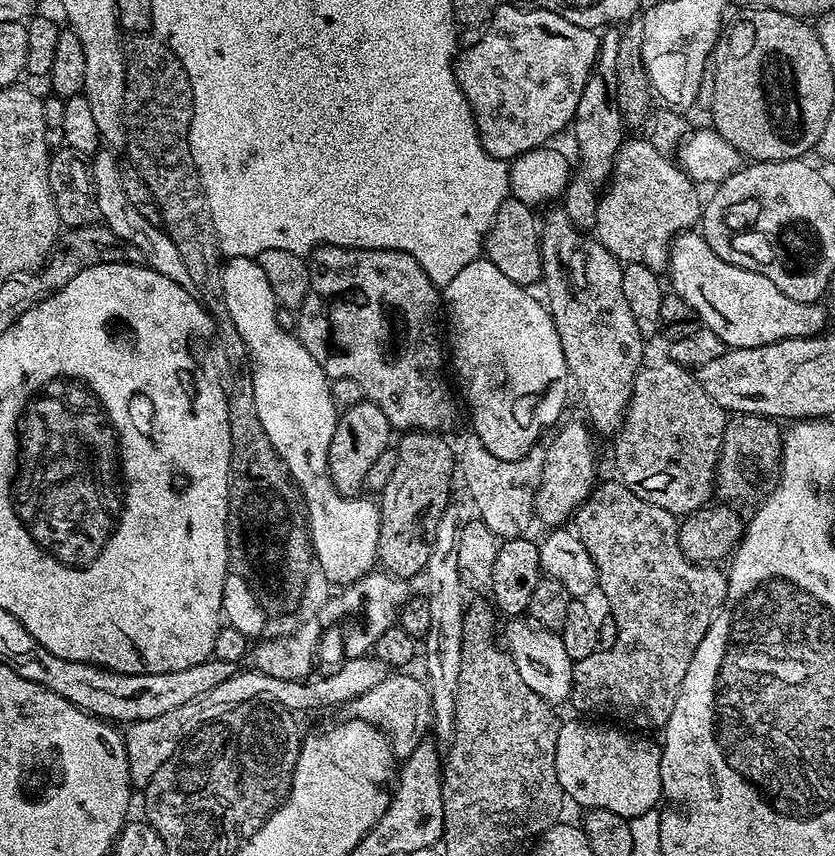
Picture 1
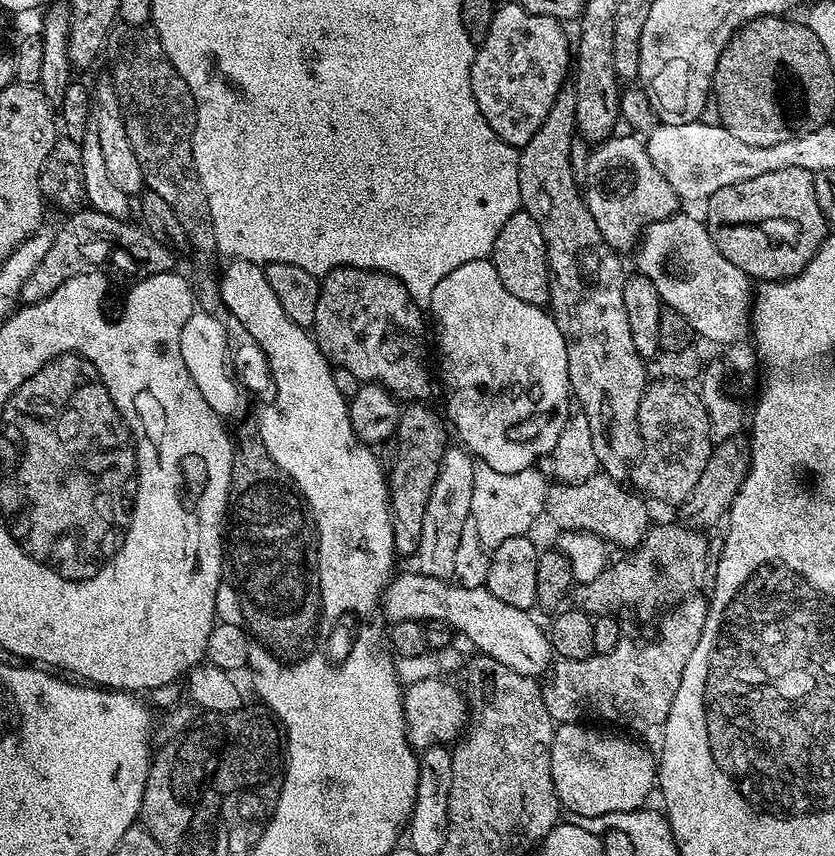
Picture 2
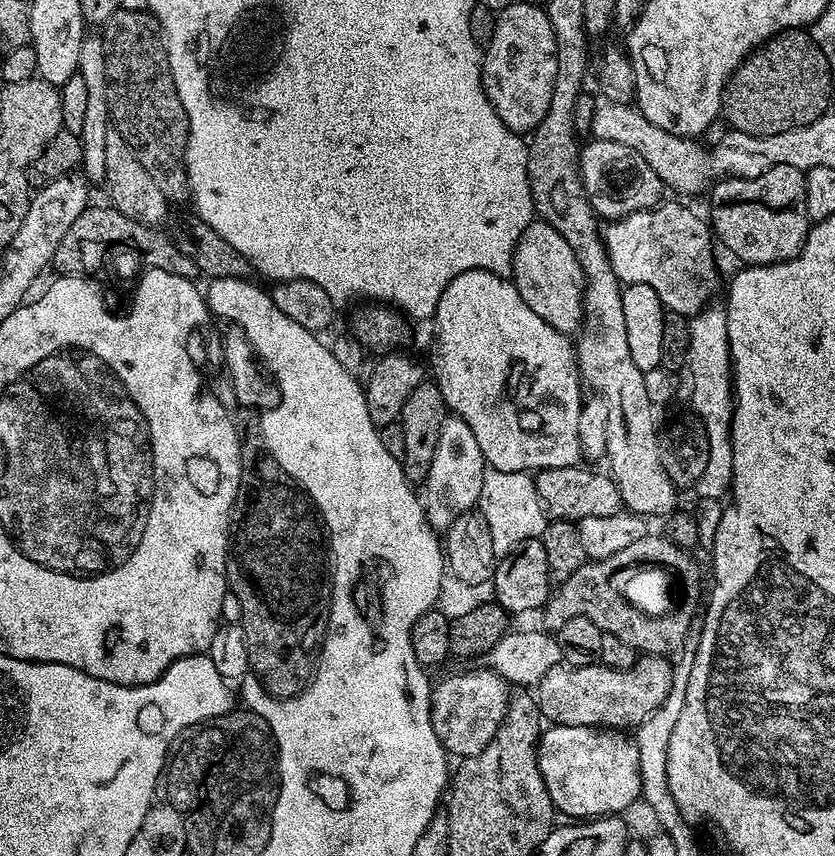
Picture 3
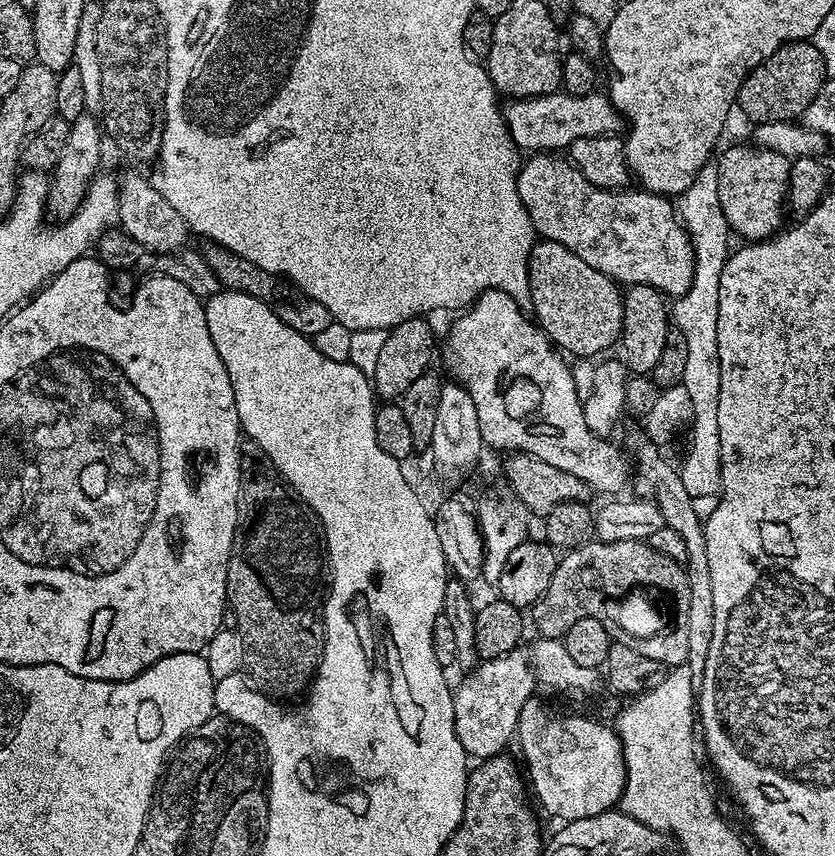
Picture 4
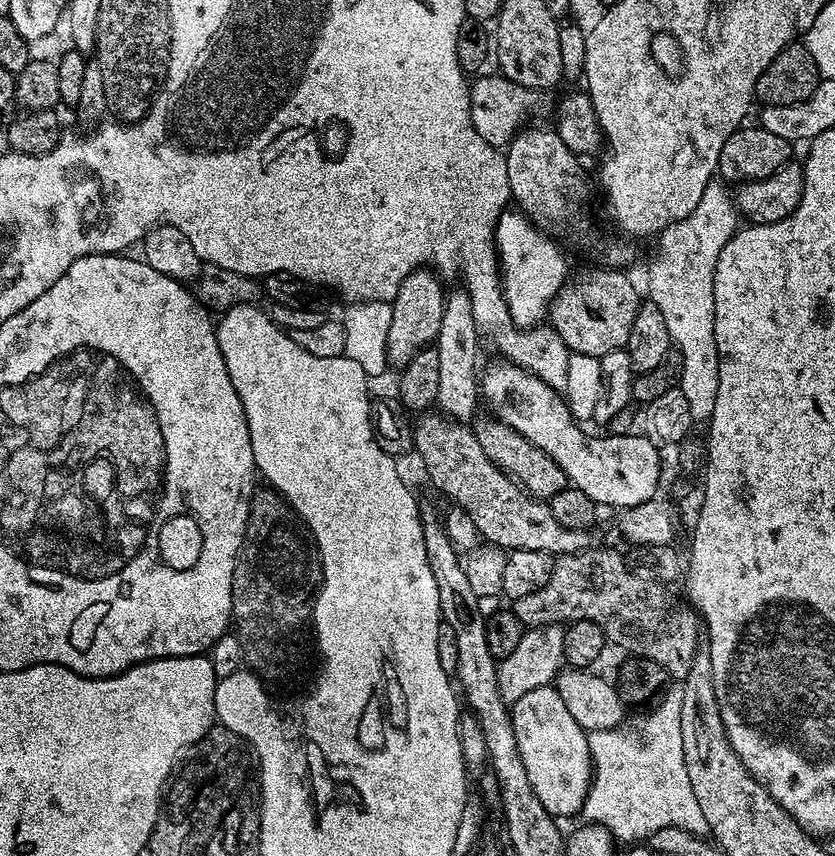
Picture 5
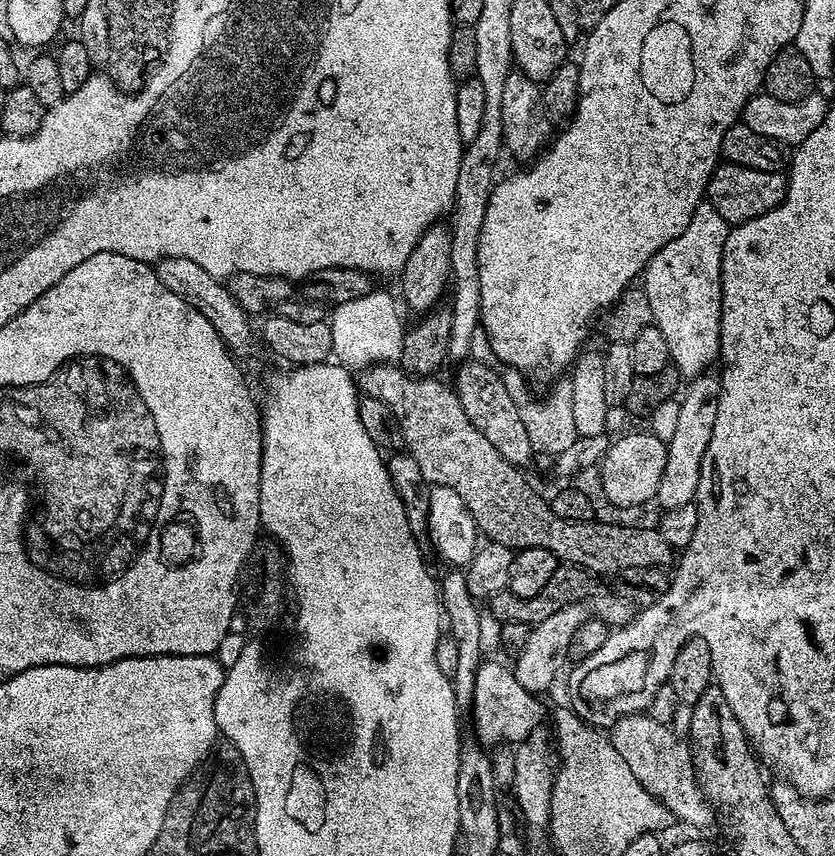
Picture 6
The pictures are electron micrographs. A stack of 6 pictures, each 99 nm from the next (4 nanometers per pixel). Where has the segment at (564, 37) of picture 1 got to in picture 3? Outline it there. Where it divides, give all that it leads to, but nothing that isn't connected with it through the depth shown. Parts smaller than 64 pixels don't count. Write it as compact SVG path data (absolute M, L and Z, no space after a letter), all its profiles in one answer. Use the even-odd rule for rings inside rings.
M517 2L509 8L499 9L492 41L482 52L480 78L490 106L511 132L531 134L542 118L546 118L546 110L550 110L550 98L554 94L554 74L558 74L558 54L554 46L554 30L550 30L550 18L543 7L539 3Z

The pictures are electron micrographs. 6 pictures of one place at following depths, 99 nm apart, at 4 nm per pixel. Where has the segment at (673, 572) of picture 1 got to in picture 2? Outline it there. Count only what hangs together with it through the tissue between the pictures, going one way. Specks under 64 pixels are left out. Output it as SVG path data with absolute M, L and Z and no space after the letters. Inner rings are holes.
M597 474L577 484L553 483L548 490L547 519L557 524L557 529L570 532L593 532L609 545L635 550L650 531L645 501L635 491L624 489L625 485L609 476ZM700 594L686 596L671 610L663 613L664 621L661 622L660 629L657 630L653 640L621 638L618 646L614 646L614 650L597 652L595 656L585 660L557 659L550 669L550 675L542 684L544 701L546 708L550 710L552 721L561 725L588 718L584 716L597 716L600 720L621 720L626 727L633 728L636 732L663 729L666 718L670 714L670 706L674 706L678 685L681 684L682 674L686 670L686 662L690 662L690 654L694 654L694 646L698 646L698 638L702 638L702 630L706 626L708 617L708 605L709 601L705 597L703 600Z

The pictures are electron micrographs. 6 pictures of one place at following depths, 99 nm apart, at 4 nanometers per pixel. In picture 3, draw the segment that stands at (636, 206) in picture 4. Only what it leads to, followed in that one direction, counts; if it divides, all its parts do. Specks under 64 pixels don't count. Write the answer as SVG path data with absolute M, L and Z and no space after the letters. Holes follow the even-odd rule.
M664 202L657 207L638 210L634 214L623 216L620 220L611 221L607 227L602 232L604 249L621 285L650 286L654 294L658 294L667 311L677 312L689 318L703 311L713 299L712 291L716 288L716 256L712 253L714 236L705 217L703 220L702 217L695 216L684 204Z

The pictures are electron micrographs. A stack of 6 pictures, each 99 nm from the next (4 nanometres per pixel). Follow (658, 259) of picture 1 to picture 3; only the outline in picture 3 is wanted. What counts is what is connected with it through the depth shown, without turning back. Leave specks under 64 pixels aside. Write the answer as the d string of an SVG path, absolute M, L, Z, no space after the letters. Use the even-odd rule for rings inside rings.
M589 139L580 150L580 177L584 183L584 192L597 217L611 222L623 216L634 214L638 210L657 207L661 203L662 185L658 174L650 170L646 158L622 142L606 142Z

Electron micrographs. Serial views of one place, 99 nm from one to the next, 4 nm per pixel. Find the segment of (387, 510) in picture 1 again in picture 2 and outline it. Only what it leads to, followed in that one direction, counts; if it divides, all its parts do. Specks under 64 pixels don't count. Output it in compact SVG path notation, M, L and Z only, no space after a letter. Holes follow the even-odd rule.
M412 402L401 411L400 421L396 427L394 441L398 446L397 460L390 466L388 491L392 509L392 529L394 530L394 546L401 557L412 556L422 538L422 518L426 518L426 502L430 498L430 490L434 490L434 482L438 478L438 470L442 466L444 451L450 447L446 420L424 402Z

